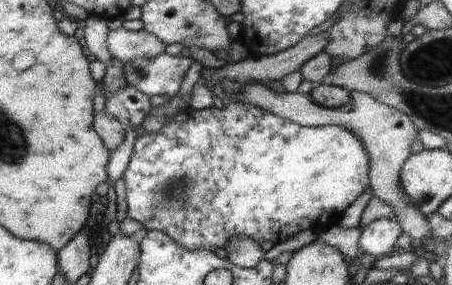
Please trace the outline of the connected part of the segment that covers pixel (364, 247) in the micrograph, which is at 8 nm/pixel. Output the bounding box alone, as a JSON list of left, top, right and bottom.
[359,217,403,259]

